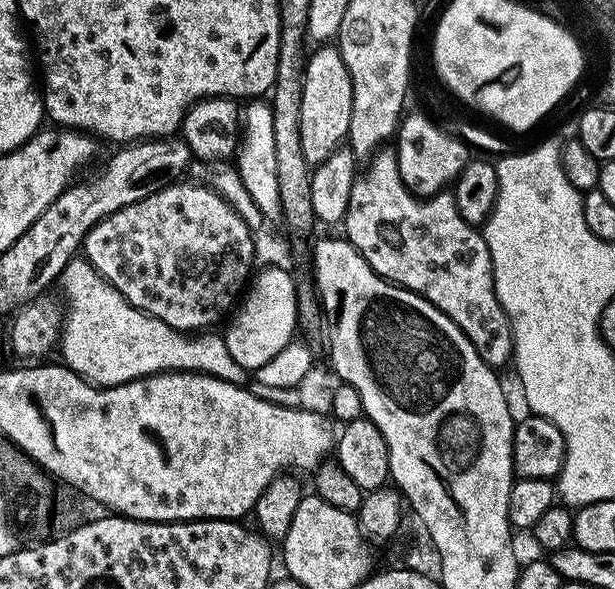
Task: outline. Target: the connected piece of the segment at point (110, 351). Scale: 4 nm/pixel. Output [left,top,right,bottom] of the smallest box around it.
[57,258,245,388]

